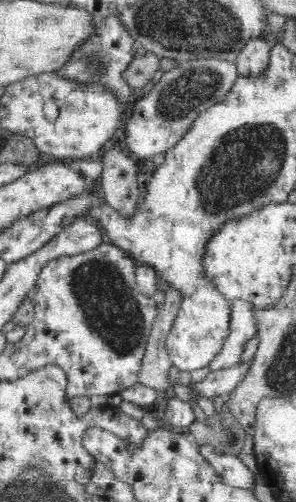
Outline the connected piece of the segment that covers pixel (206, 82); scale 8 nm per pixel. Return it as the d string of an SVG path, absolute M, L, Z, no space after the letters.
M192 59L164 73L152 88L135 98L131 113L125 118L125 144L140 161L162 155L188 133L198 115L214 104L222 103L240 75L234 62L222 59Z

